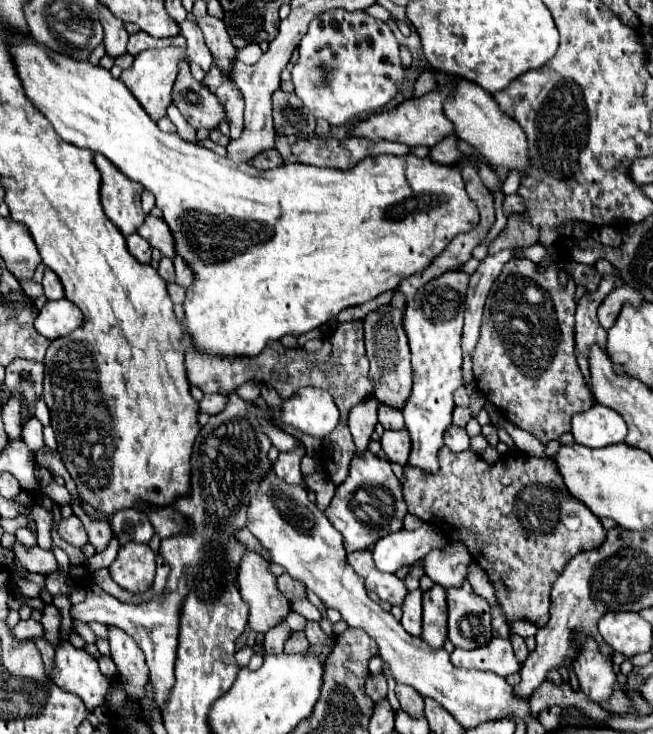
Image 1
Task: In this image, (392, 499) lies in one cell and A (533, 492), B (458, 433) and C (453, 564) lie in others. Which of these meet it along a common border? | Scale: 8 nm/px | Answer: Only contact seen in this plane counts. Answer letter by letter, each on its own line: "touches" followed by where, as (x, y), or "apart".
A: touches (403, 499)
B: apart
C: apart

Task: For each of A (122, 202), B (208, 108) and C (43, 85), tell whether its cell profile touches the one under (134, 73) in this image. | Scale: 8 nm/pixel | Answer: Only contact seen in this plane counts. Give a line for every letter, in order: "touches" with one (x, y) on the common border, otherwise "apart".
A: apart
B: touches (175, 79)
C: touches (137, 100)

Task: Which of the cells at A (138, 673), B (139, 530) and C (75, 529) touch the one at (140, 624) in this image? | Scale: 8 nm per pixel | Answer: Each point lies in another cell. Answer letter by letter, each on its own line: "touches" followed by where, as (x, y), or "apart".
A: touches (135, 644)
B: apart
C: apart

